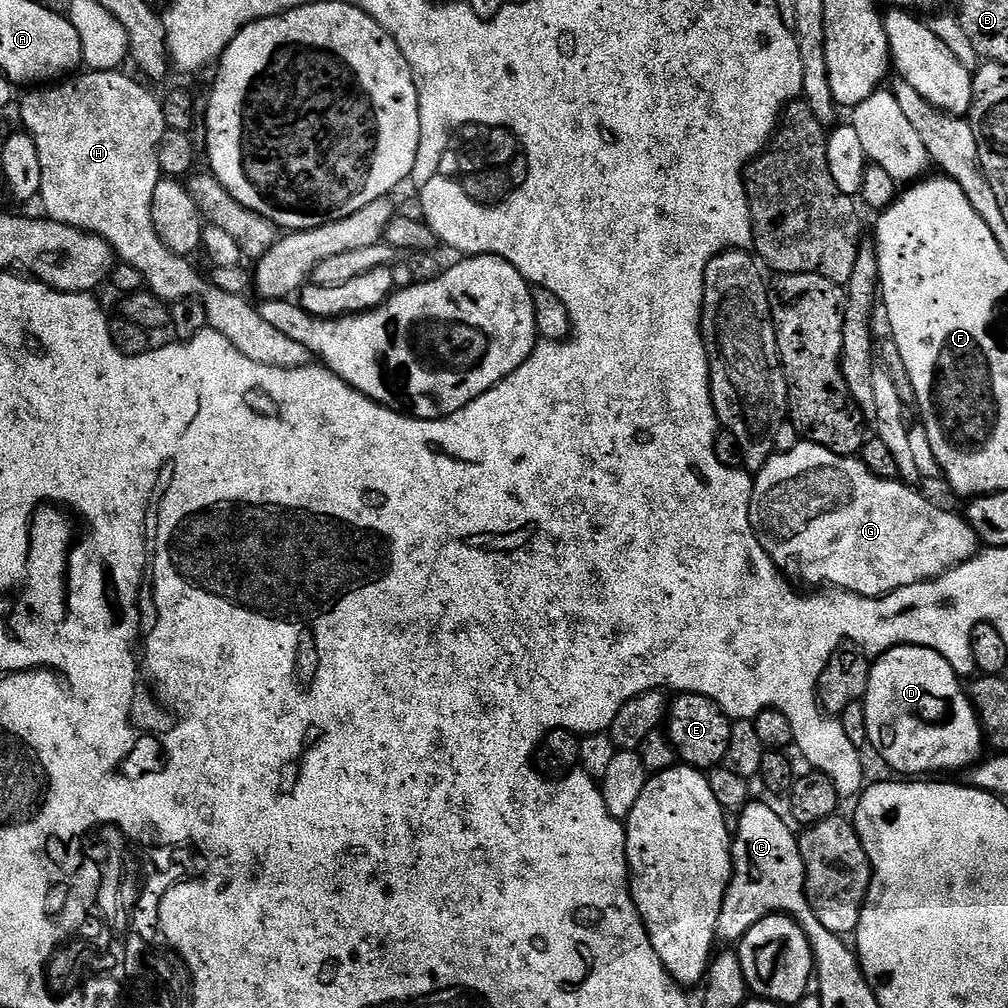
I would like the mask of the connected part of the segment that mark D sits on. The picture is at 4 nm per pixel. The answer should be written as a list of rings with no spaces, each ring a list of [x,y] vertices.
[[[900,644],[875,657],[870,667],[870,678],[862,701],[865,710],[868,744],[890,767],[904,778],[924,778],[927,772],[967,770],[981,759],[986,748],[986,737],[968,697],[962,677],[938,654],[917,644]]]

